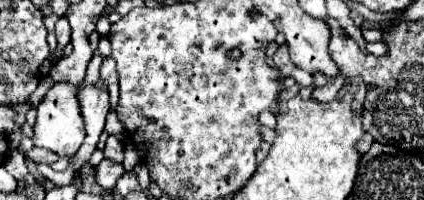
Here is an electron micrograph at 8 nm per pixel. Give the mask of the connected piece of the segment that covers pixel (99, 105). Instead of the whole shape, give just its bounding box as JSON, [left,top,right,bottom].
[71,84,111,174]

